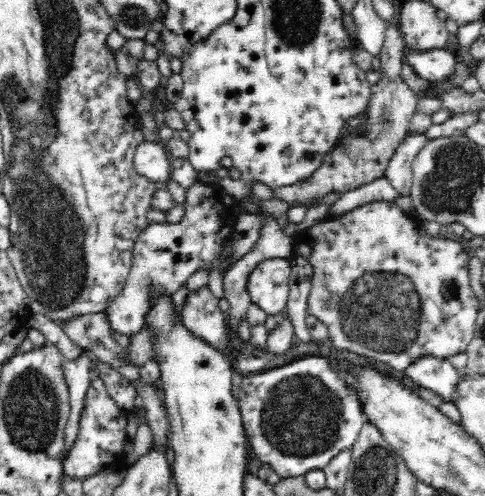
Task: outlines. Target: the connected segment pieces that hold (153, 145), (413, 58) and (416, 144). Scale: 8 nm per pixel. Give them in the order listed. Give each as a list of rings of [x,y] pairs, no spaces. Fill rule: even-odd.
[[[143,141],[138,144],[132,156],[132,165],[134,171],[156,184],[171,179],[171,158],[159,141]]]
[[[446,49],[429,50],[428,53],[406,50],[406,60],[416,70],[416,75],[433,84],[444,84],[456,76],[456,56]]]
[[[407,135],[396,149],[386,168],[385,178],[399,196],[409,196],[413,183],[413,160],[426,144],[424,135]]]

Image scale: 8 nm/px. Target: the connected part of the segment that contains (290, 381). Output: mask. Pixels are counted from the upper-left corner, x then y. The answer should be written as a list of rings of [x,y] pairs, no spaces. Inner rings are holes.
[[[319,353],[243,376],[239,407],[256,458],[282,480],[324,470],[340,452],[352,448],[368,422],[356,395]]]

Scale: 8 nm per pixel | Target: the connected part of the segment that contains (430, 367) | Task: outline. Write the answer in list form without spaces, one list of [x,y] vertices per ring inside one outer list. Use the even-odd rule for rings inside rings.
[[[424,357],[405,370],[408,379],[442,397],[442,402],[455,405],[461,373],[448,359]]]

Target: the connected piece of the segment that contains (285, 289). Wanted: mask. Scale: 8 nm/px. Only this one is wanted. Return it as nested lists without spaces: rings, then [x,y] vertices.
[[[270,258],[259,262],[248,279],[247,289],[251,302],[268,315],[285,310],[289,299],[291,272],[290,259]]]

